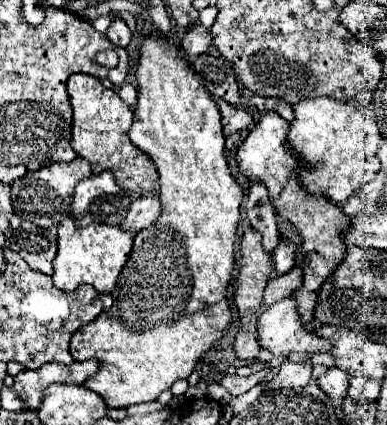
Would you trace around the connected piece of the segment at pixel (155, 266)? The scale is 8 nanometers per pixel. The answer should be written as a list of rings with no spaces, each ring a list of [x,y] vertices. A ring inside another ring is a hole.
[[[159,31],[151,33],[143,47],[141,47],[141,55],[139,55],[139,65],[137,65],[137,103],[135,103],[135,115],[133,115],[133,125],[129,129],[129,139],[135,147],[139,147],[157,167],[159,173],[159,201],[161,201],[161,215],[155,223],[151,223],[149,227],[145,227],[143,231],[137,233],[135,237],[135,245],[133,251],[127,259],[127,267],[121,271],[119,279],[117,279],[117,289],[113,291],[113,299],[115,305],[109,311],[103,311],[97,319],[93,319],[91,323],[79,327],[69,343],[69,351],[73,355],[73,359],[97,359],[99,361],[99,371],[85,381],[85,387],[91,391],[97,391],[99,397],[105,401],[107,407],[111,409],[125,409],[131,405],[139,405],[139,403],[147,403],[147,401],[157,401],[157,397],[169,389],[175,381],[179,379],[187,379],[193,369],[195,363],[203,357],[203,353],[207,353],[211,349],[211,345],[215,341],[219,341],[219,337],[223,335],[225,327],[231,323],[231,307],[227,303],[227,285],[231,281],[231,273],[235,269],[235,231],[239,225],[239,207],[241,207],[241,199],[243,199],[243,189],[237,185],[237,181],[231,175],[231,169],[227,165],[227,157],[225,157],[225,135],[221,131],[221,115],[219,115],[219,107],[217,103],[211,99],[209,91],[205,89],[203,79],[191,69],[191,65],[183,59],[179,45],[175,45],[175,41],[169,41],[167,37],[163,37]]]

